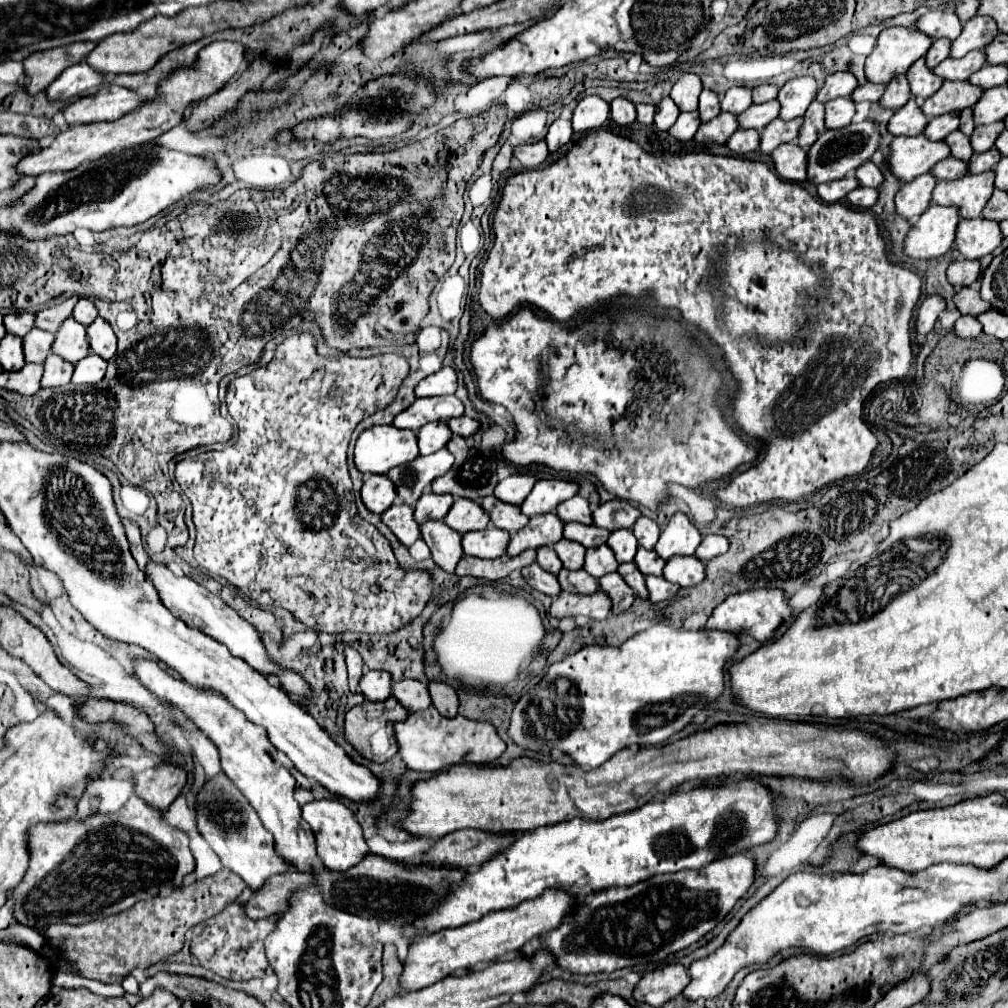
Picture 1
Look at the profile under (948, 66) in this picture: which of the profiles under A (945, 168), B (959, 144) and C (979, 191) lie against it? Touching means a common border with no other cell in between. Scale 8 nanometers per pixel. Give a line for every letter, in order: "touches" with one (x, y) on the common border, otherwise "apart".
A: apart
B: apart
C: apart

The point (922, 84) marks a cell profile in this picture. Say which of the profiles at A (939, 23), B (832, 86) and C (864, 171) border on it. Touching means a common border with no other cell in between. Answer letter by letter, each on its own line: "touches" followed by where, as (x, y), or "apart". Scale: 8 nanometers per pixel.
A: apart
B: apart
C: apart

